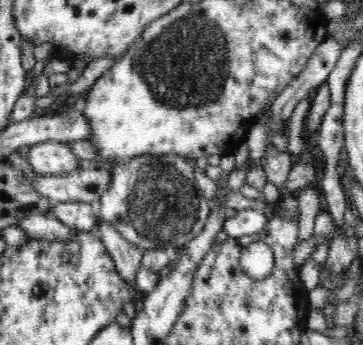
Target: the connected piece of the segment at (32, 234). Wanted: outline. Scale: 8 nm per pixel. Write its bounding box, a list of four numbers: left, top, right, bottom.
[18,213,72,243]

